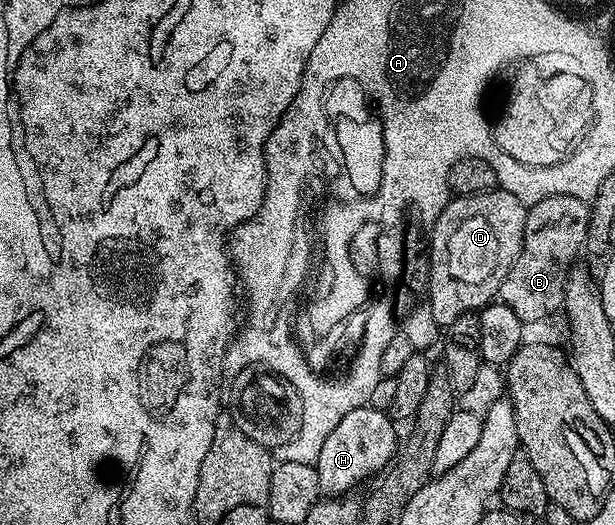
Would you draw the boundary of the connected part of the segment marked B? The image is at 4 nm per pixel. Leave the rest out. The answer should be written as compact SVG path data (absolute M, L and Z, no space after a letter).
M567 194L543 198L543 202L528 205L525 214L525 237L519 254L503 278L500 303L511 306L526 325L545 320L562 311L569 270L574 267L577 251L585 247L589 225L589 204Z

